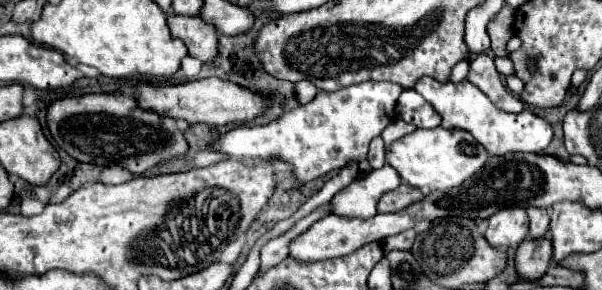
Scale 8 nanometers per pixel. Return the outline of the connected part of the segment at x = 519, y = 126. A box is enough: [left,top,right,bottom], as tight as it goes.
[415,78,553,156]

